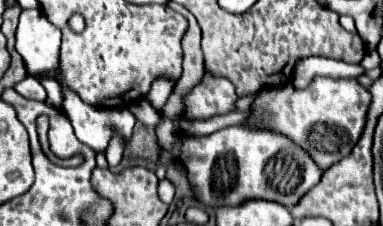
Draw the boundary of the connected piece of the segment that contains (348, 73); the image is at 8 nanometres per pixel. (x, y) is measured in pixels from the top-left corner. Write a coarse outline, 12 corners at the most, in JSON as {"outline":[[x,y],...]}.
{"outline":[[321,56],[301,59],[293,85],[303,89],[314,77],[352,79],[360,65]]}

